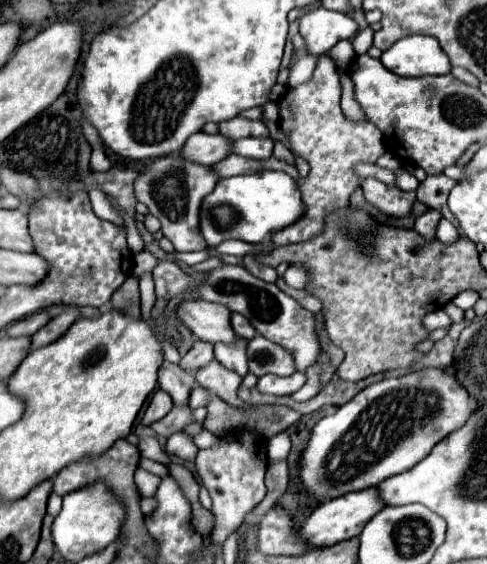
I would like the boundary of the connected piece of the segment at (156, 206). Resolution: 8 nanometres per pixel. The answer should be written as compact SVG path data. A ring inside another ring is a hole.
M170 154L156 158L144 168L134 182L134 194L136 200L146 204L150 214L162 222L162 232L174 244L174 250L194 252L208 248L204 238L200 238L200 202L208 196L208 192L214 190L216 182L218 178L208 166L198 166L176 154Z

